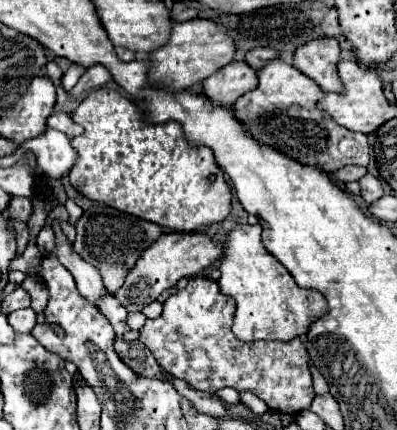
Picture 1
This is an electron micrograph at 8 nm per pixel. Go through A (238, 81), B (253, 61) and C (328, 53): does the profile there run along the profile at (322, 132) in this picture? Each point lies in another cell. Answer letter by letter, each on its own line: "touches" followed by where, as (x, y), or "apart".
A: touches (249, 90)
B: touches (265, 62)
C: touches (309, 77)

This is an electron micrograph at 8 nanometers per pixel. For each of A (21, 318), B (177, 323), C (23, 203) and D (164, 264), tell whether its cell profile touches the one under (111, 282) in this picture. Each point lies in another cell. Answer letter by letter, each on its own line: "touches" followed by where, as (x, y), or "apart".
A: apart
B: apart
C: apart
D: touches (136, 261)

